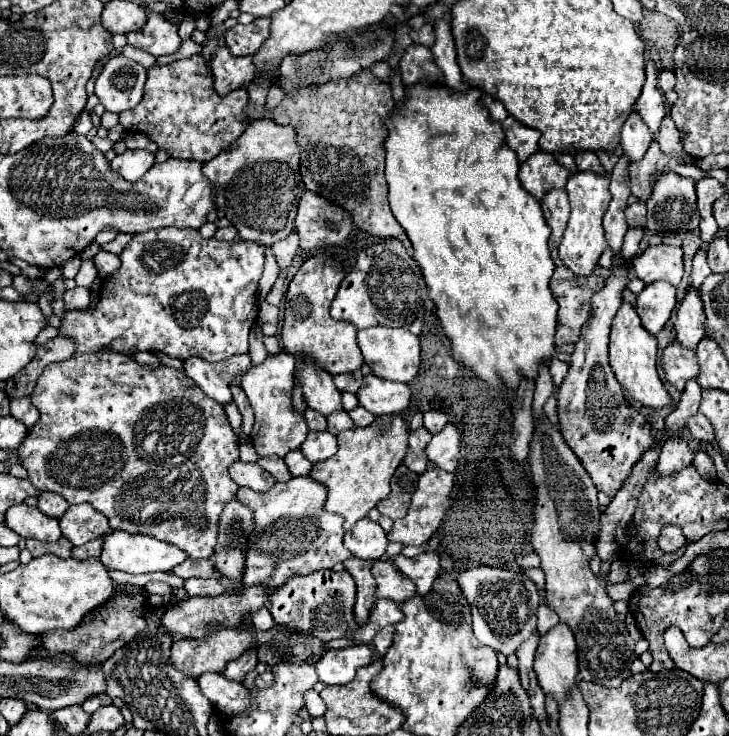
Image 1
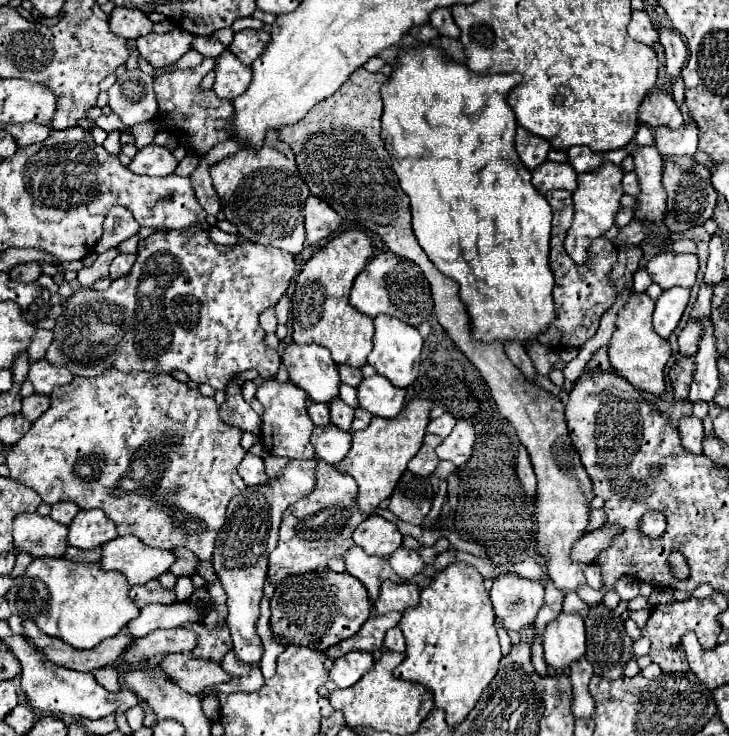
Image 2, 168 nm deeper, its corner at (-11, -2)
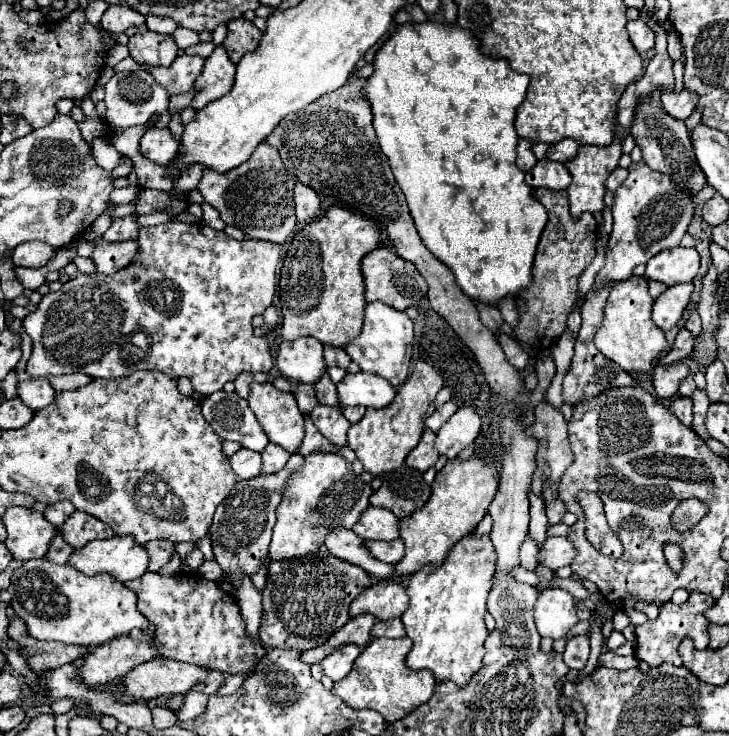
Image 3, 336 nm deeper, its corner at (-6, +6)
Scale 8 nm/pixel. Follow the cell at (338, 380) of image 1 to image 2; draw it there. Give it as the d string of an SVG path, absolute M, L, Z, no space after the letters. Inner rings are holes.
M339 366L337 370L339 370L339 376L341 376L341 382L345 382L345 384L349 384L349 386L353 386L353 388L357 388L359 380L363 380L363 376L361 376L361 370L357 370L357 368Z

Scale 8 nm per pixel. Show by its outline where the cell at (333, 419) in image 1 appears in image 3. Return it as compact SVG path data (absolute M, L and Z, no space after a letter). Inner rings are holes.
M322 376L322 380L318 380L318 384L314 386L316 390L316 396L320 400L320 404L324 406L330 406L330 408L342 408L340 404L340 398L338 398L338 392L336 392L336 384L330 380L330 376Z

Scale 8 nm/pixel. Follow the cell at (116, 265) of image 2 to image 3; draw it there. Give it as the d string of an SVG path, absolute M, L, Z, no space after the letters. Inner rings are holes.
M98 242L92 254L96 270L102 274L114 274L136 256L138 244L136 242L118 242L118 244L102 244Z

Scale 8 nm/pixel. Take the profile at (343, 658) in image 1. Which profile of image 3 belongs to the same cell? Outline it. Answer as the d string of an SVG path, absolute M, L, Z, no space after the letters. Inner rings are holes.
M356 644L338 648L336 652L332 652L330 656L326 656L326 658L320 662L324 674L330 676L334 682L336 682L336 680L342 680L342 678L352 670L352 664L354 664L354 660L358 658L358 654L360 654L360 646L356 646Z

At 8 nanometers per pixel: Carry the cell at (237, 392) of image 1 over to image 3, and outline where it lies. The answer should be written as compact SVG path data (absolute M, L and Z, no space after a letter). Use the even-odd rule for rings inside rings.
M242 372L242 374L234 380L234 384L236 384L236 394L242 396L242 398L248 398L248 396L250 396L250 384L256 382L256 380L260 380L258 374L254 374L254 372Z

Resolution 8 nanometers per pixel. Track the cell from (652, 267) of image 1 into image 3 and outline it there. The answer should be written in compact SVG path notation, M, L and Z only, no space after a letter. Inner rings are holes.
M670 248L646 262L646 278L674 286L678 282L692 282L698 274L700 256L696 248Z

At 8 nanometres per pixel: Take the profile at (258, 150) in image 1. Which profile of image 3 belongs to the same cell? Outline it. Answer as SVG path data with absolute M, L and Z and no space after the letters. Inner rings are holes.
M262 142L254 150L254 156L246 160L246 164L240 164L230 172L220 174L206 168L198 184L198 190L204 196L204 200L220 212L226 224L242 228L242 232L250 238L270 240L274 244L286 244L292 240L296 230L294 196L292 196L294 184L296 176L286 172L278 148L270 148L270 144Z

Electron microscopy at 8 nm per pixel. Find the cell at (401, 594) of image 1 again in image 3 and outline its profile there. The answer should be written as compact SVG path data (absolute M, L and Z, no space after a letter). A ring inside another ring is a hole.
M380 580L366 588L358 600L350 606L350 614L372 614L378 620L398 618L408 608L408 594L402 582L396 580Z

